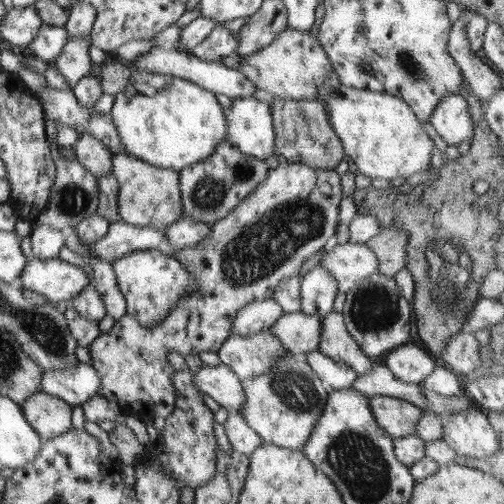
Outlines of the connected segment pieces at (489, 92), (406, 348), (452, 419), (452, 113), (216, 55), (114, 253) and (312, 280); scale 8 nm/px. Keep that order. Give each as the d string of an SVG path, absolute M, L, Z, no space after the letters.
M466 8L461 12L458 22L449 31L447 49L461 68L465 82L471 86L471 91L479 98L481 104L486 106L489 98L503 87L500 76L488 64L484 63L471 49L466 38L466 20L474 12L468 12Z
M416 340L392 349L390 353L386 353L385 357L385 365L392 375L414 387L425 384L427 377L434 373L438 366L432 360L432 355L426 353L424 348L420 348Z
M478 407L446 417L443 430L443 439L448 446L465 457L488 458L500 451L498 436L490 425L485 411Z
M447 94L428 120L448 145L459 145L475 134L468 101L460 94Z
M217 25L208 37L202 39L200 44L188 49L185 53L202 60L218 63L223 56L235 56L237 38L238 34L232 34L222 25Z
M120 220L109 223L108 232L100 240L89 244L89 249L95 257L112 263L132 251L159 250L172 256L176 248L163 231Z
M318 263L301 279L300 311L314 316L326 316L333 311L337 292L337 280Z

